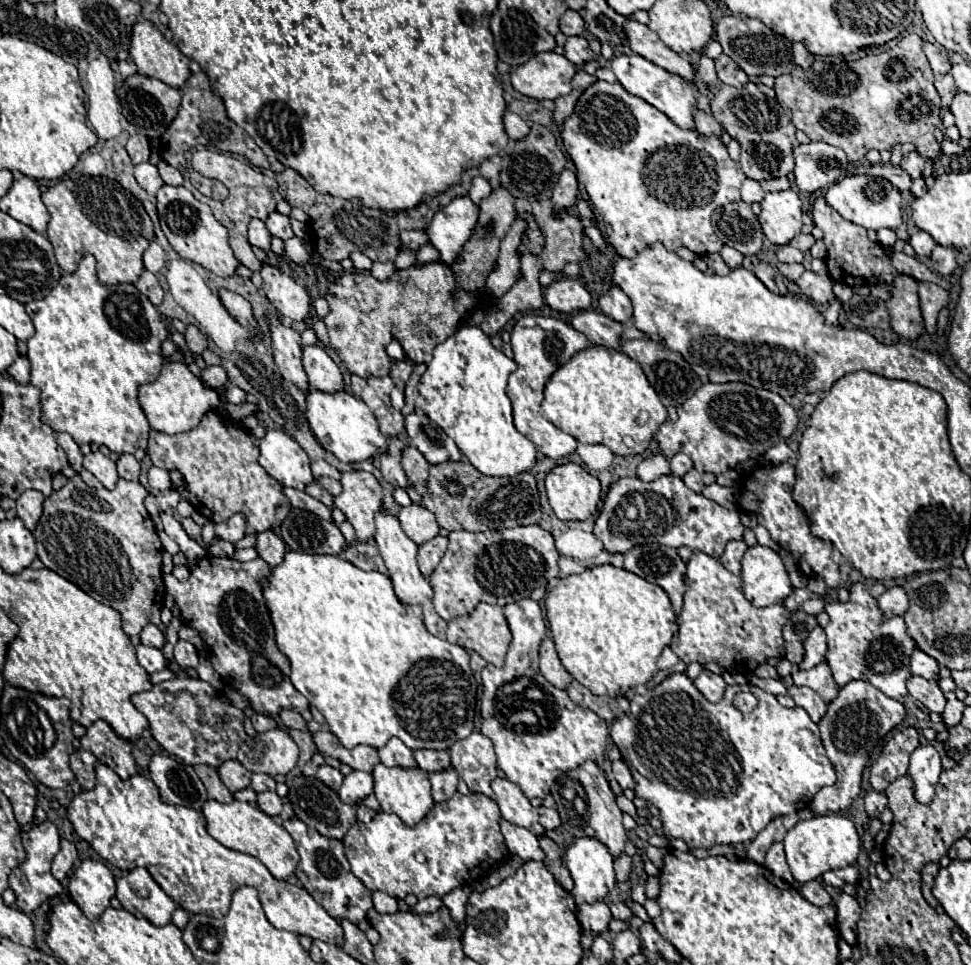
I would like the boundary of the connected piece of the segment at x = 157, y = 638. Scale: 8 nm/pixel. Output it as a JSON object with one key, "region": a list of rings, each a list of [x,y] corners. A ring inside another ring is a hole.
{"region":[[[148,624],[148,626],[144,626],[144,630],[140,632],[140,638],[142,638],[142,644],[144,646],[154,646],[154,648],[164,648],[164,644],[166,644],[166,636],[162,634],[162,630],[158,628],[158,626],[154,626],[154,624]]]}

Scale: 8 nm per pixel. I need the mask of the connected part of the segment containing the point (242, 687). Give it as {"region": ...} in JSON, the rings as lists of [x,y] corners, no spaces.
{"region":[[[204,556],[190,568],[190,578],[186,582],[180,582],[172,574],[166,574],[164,584],[166,584],[166,592],[172,594],[176,600],[176,606],[180,610],[180,620],[186,626],[194,628],[200,634],[200,638],[208,644],[212,652],[210,662],[214,670],[230,686],[242,692],[250,700],[250,706],[256,712],[264,712],[270,716],[278,714],[284,708],[304,712],[308,710],[310,702],[292,686],[290,662],[274,642],[274,626],[270,622],[270,610],[266,610],[266,598],[262,598],[262,578],[266,578],[266,574],[270,574],[270,566],[262,558],[256,558],[252,562],[236,562],[232,558]]]}

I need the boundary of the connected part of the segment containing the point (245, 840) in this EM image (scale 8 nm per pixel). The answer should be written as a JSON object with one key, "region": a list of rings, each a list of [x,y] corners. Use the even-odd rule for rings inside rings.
{"region":[[[208,800],[202,812],[206,816],[210,836],[214,836],[220,844],[224,844],[230,850],[258,858],[270,870],[270,874],[278,880],[286,880],[294,874],[300,862],[300,856],[296,852],[292,836],[282,826],[278,826],[268,814],[264,814],[258,806],[248,802],[238,802],[238,800],[234,800],[232,804]]]}

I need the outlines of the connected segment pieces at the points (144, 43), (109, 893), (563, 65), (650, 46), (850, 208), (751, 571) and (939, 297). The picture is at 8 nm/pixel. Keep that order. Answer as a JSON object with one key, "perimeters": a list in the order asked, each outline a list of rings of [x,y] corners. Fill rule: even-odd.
{"perimeters":[[[[140,20],[132,30],[130,58],[138,66],[138,74],[162,80],[176,90],[190,76],[190,60],[148,20]]],[[[84,860],[68,878],[68,892],[90,920],[98,920],[116,894],[116,882],[104,862]]],[[[542,52],[512,72],[512,86],[520,94],[534,98],[534,100],[546,100],[546,98],[556,100],[560,96],[570,94],[570,90],[572,90],[570,80],[574,74],[576,74],[576,66],[570,60],[566,60],[564,56],[560,56],[556,52]]],[[[630,18],[624,26],[624,36],[626,36],[626,46],[632,52],[640,54],[642,58],[654,62],[656,66],[660,66],[660,68],[664,68],[672,74],[682,76],[688,82],[694,80],[692,64],[686,58],[672,52],[670,48],[666,48],[662,44],[662,40],[658,38],[658,34],[652,32],[648,26],[644,26],[644,24]]],[[[846,176],[828,188],[824,198],[828,206],[834,208],[842,218],[866,230],[880,230],[880,228],[896,230],[902,224],[900,192],[888,180],[874,178],[874,176]]],[[[752,546],[742,558],[744,594],[754,606],[782,604],[792,592],[788,572],[780,556],[766,546]]],[[[918,282],[918,296],[920,296],[920,310],[926,324],[926,332],[934,334],[938,312],[948,306],[948,292],[934,282]]]]}

